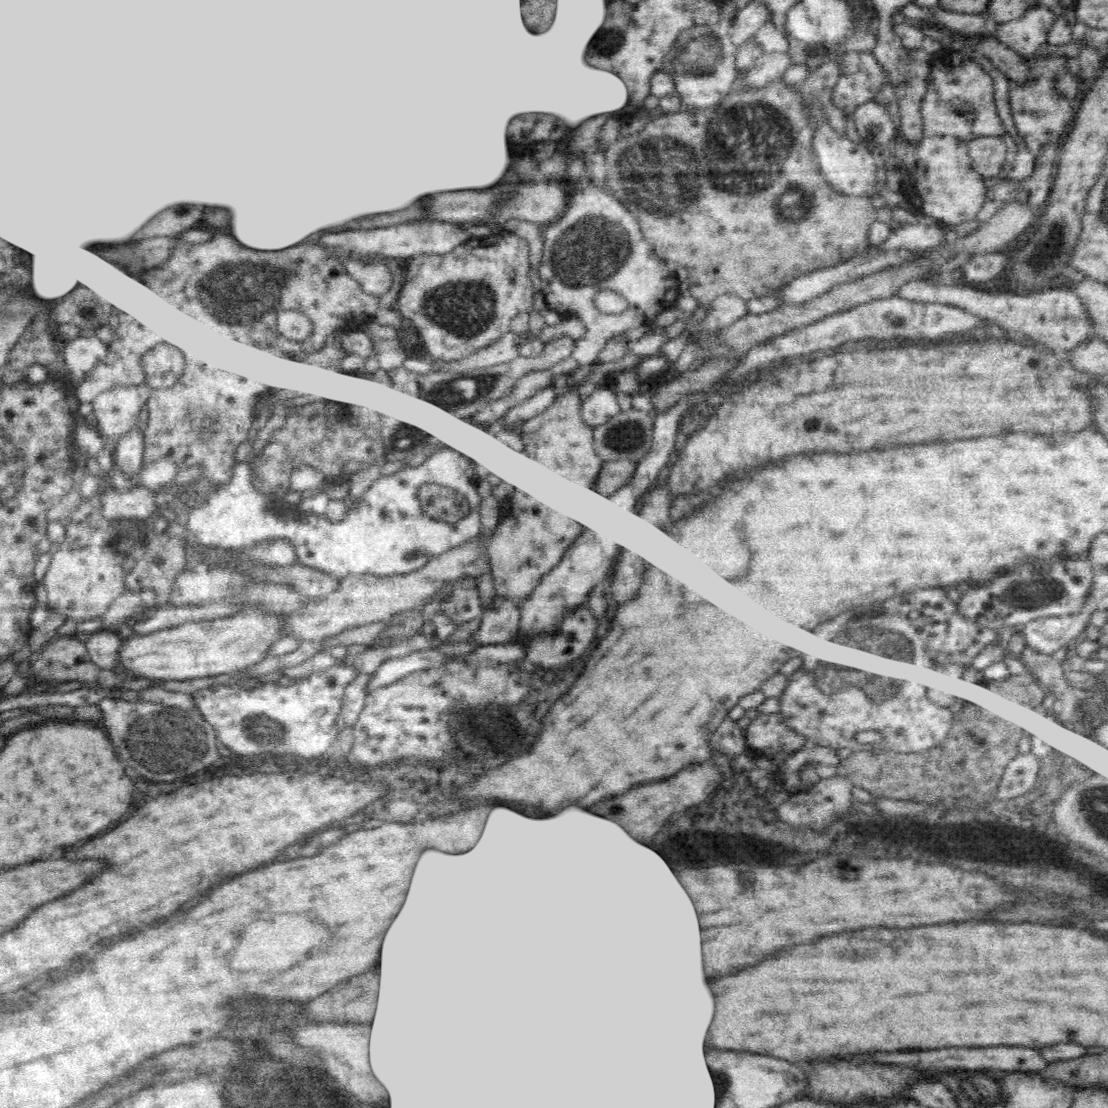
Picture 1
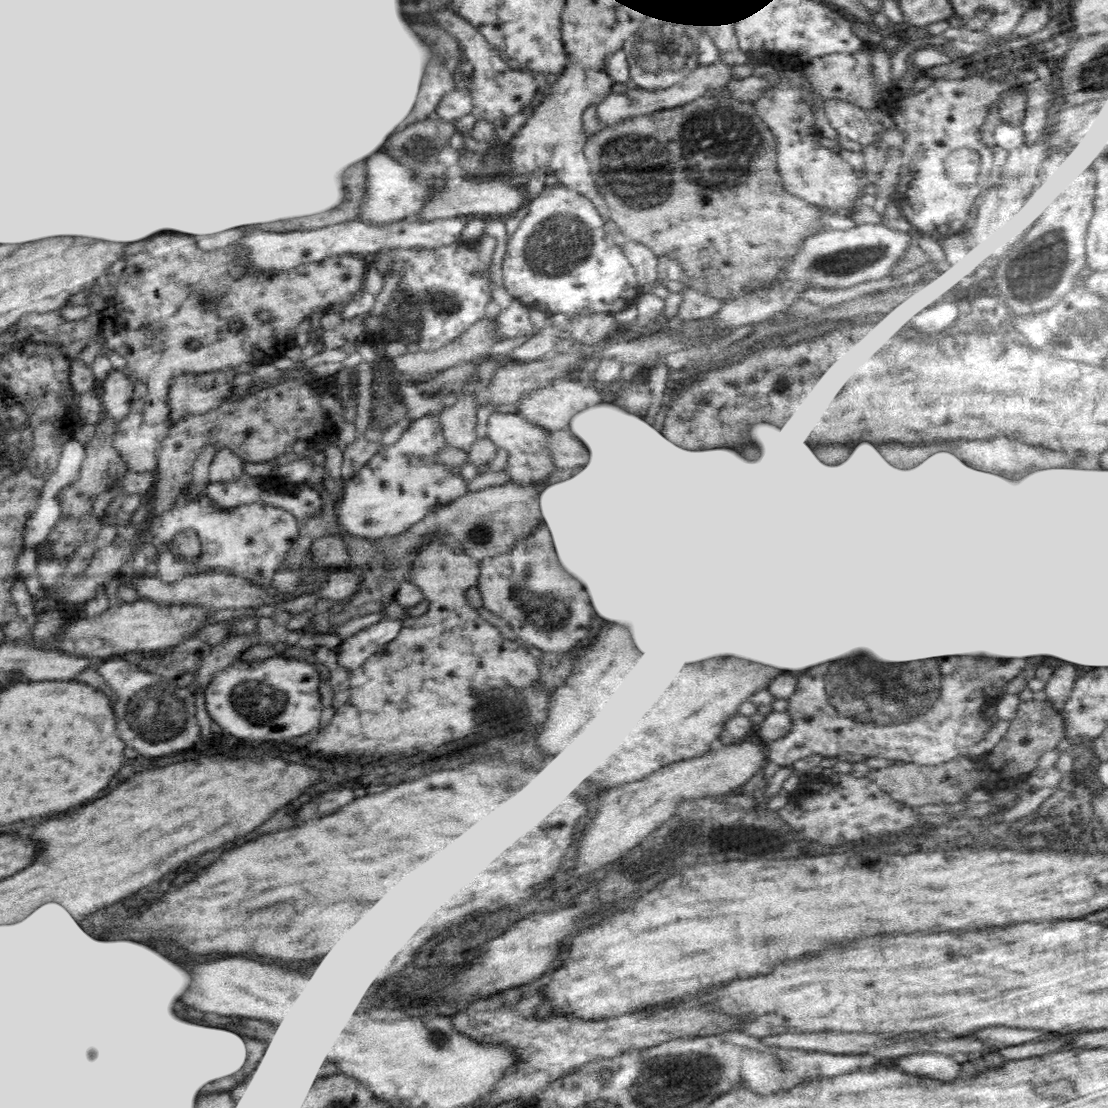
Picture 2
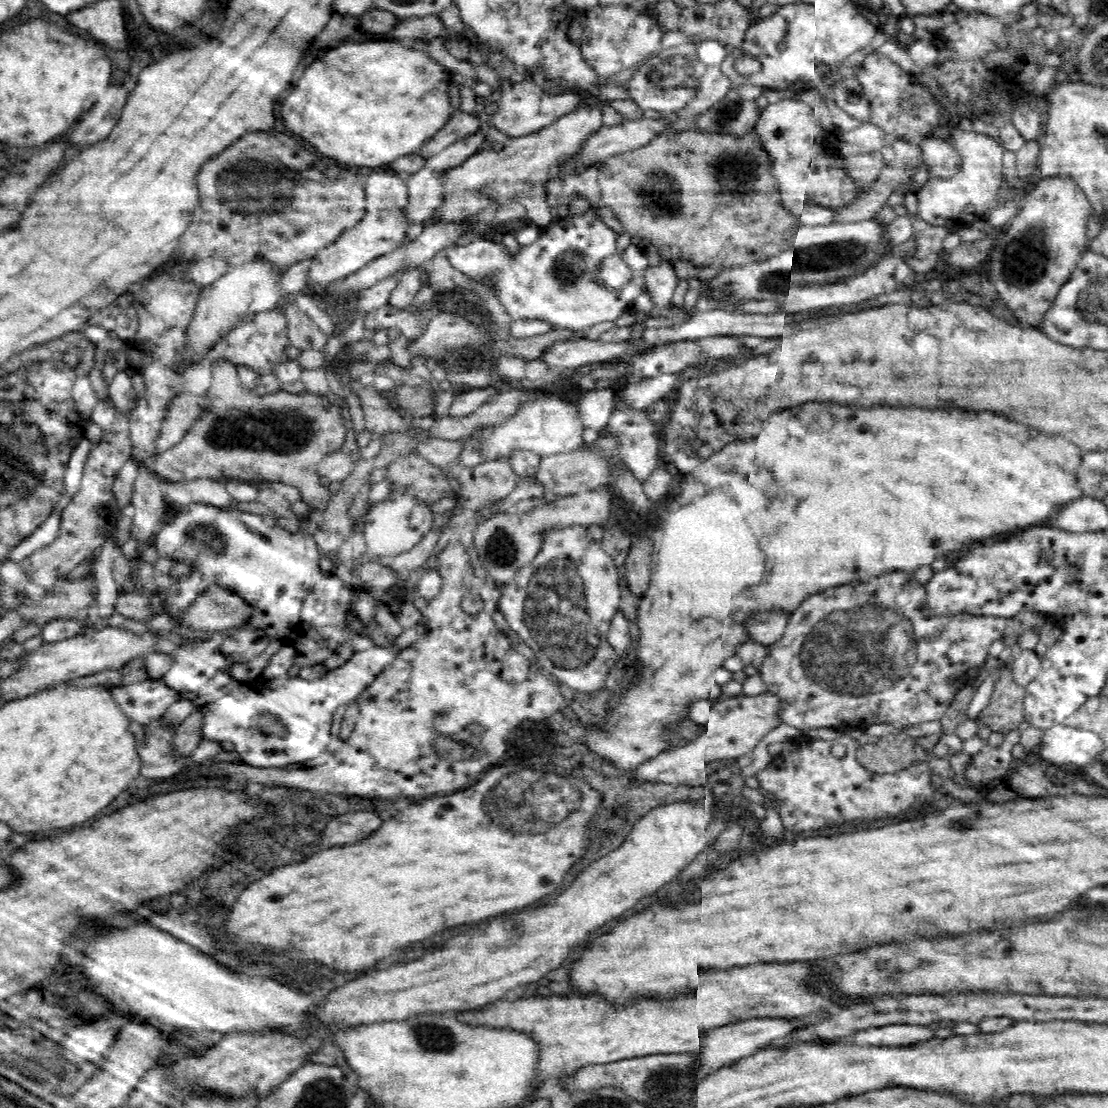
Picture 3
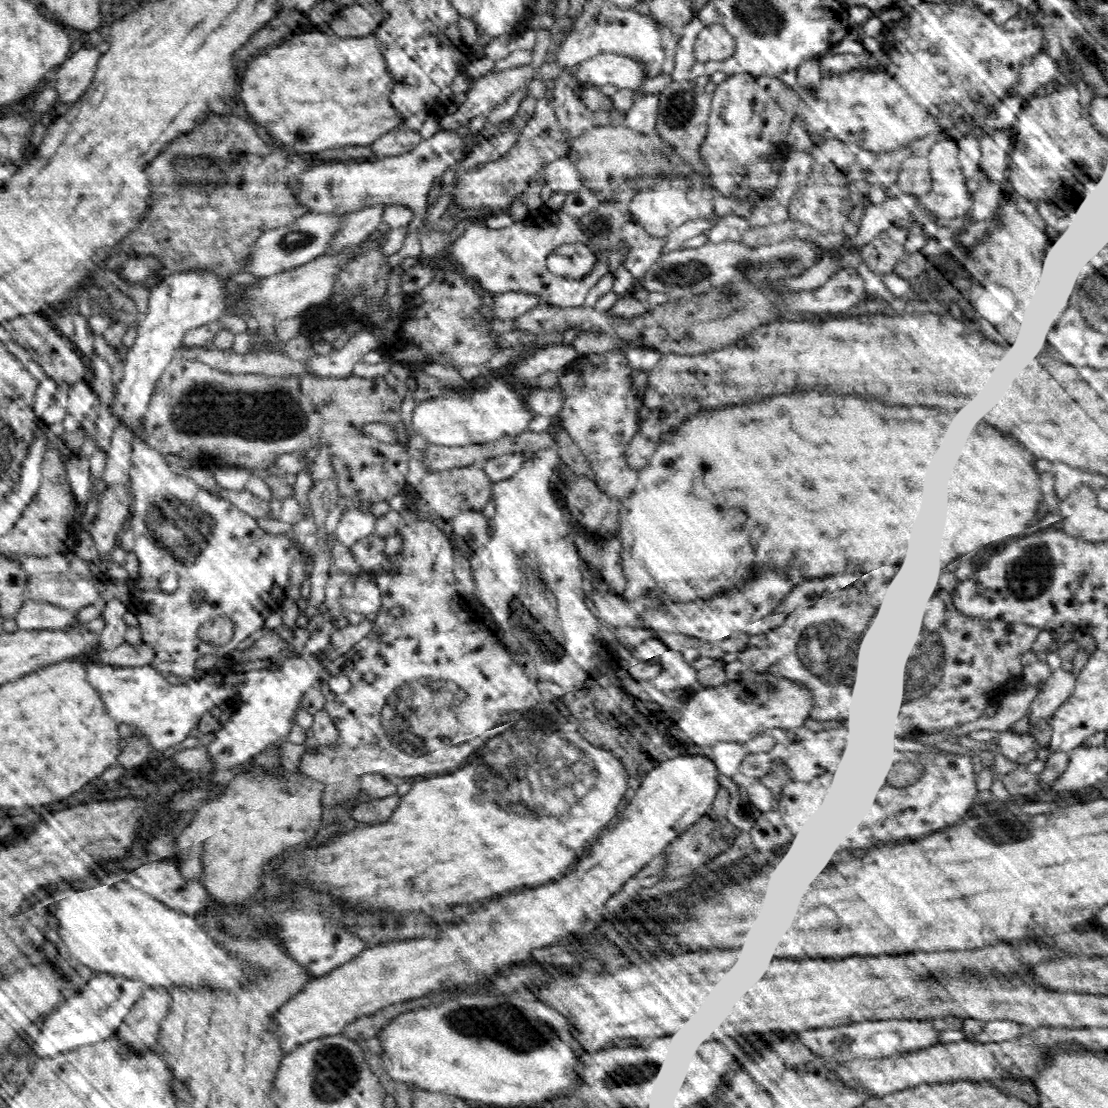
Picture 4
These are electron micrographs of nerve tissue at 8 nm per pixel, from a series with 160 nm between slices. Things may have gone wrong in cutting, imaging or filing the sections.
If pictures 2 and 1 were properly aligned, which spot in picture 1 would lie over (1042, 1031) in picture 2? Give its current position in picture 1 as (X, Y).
(1015, 1041)

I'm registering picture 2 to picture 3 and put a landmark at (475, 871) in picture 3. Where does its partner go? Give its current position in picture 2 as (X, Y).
(490, 872)

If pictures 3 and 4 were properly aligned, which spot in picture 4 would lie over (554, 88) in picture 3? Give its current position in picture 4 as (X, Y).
(530, 79)

